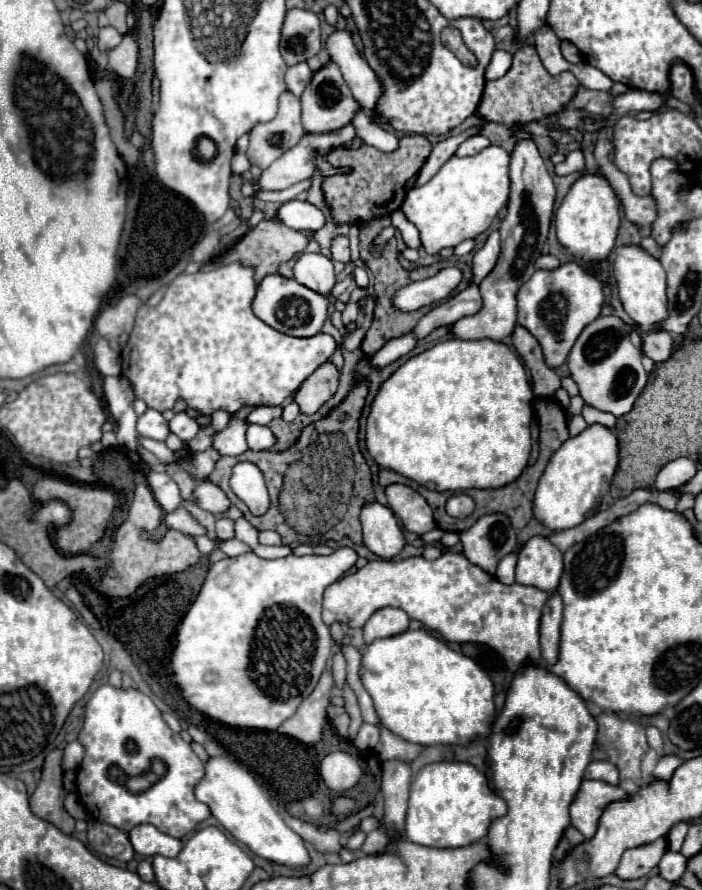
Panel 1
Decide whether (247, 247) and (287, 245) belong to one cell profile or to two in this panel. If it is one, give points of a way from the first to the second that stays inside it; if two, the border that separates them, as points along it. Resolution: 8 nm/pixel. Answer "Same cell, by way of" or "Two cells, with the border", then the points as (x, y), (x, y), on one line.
Same cell, by way of (266, 236)

